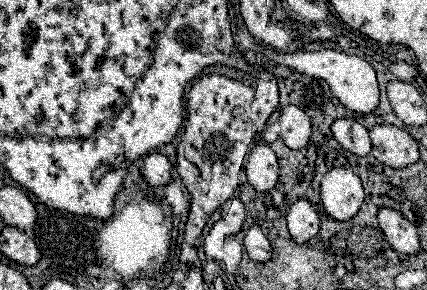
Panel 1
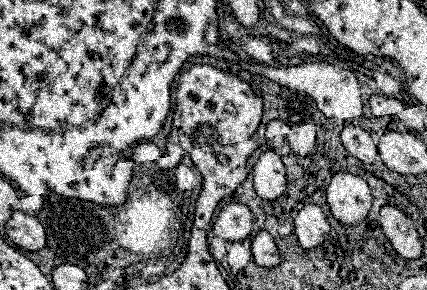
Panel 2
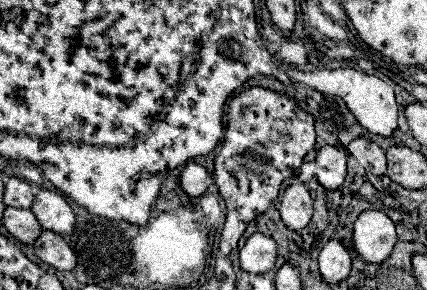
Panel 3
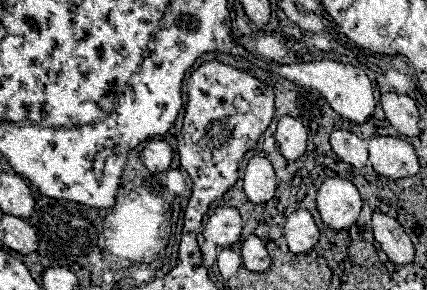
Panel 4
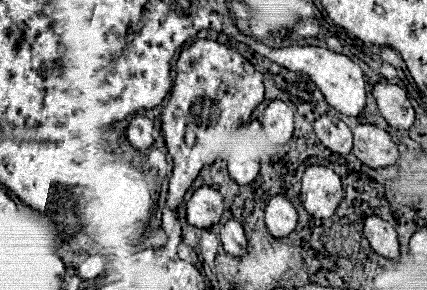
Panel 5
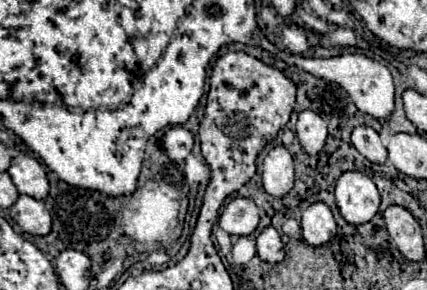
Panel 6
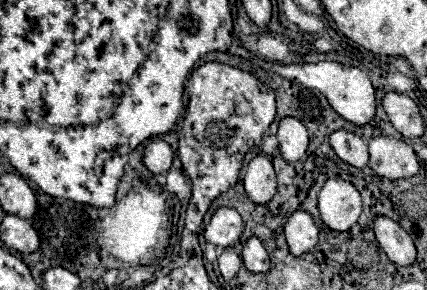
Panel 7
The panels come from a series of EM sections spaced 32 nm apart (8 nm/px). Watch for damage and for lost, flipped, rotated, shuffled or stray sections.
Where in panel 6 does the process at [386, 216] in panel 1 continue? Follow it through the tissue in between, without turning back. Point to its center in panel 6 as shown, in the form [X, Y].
[401, 226]

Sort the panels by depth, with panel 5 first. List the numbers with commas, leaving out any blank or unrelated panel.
5, 3, 1, 7, 4, 2, 6

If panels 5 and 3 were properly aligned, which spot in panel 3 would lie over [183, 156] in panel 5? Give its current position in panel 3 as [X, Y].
[237, 204]

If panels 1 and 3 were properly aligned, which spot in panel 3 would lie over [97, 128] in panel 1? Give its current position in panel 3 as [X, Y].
[136, 136]

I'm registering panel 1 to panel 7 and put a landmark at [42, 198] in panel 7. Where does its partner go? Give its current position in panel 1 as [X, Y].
[40, 210]

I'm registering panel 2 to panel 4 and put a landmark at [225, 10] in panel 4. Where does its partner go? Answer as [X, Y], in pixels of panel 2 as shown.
[214, 13]

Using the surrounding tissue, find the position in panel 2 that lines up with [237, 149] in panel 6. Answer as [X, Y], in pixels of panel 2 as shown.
[227, 155]

